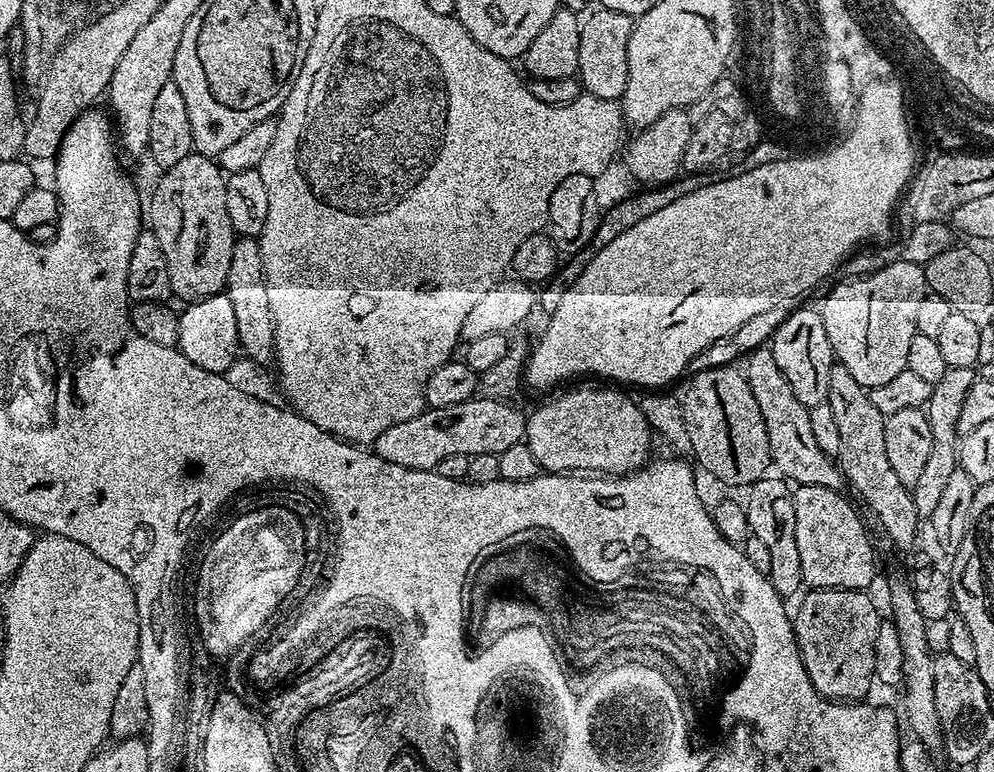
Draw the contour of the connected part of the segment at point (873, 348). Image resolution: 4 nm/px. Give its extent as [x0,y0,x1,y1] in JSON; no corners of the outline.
[819,258,925,388]

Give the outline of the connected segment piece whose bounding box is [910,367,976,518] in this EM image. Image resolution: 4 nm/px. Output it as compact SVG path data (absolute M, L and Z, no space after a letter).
M950 368L932 387L931 398L925 407L930 422L932 440L930 455L921 476L918 477L918 482L914 482L914 486L910 489L914 510L922 518L932 517L934 510L938 507L938 501L942 498L948 479L953 476L954 470L958 467L957 422L962 412L962 403L964 403L966 394L975 379L976 374L973 369Z

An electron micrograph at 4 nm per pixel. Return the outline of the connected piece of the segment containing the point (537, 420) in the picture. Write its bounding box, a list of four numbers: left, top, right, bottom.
[526,382,654,474]

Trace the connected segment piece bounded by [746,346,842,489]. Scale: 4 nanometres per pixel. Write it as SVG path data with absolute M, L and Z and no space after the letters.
M771 347L756 348L749 354L746 375L754 394L754 402L758 402L758 410L762 410L762 418L766 422L766 434L770 438L770 454L775 471L796 486L805 484L839 489L842 473L837 461L827 456L822 446L818 446L818 441L814 439L814 430L810 430L809 408L798 402L798 398L794 398L790 382L786 382L782 370L778 370L778 362L774 362Z

